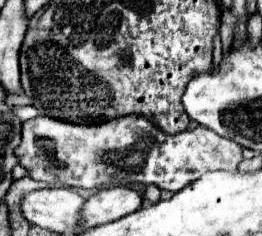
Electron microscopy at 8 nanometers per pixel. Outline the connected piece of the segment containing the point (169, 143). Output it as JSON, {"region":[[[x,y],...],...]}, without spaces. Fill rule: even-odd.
{"region":[[[126,114],[102,124],[72,124],[50,116],[36,116],[22,124],[22,144],[16,150],[28,176],[48,186],[102,188],[114,182],[154,184],[160,190],[178,192],[206,172],[236,170],[242,162],[242,146],[196,126],[178,134],[164,134],[142,114]]]}

